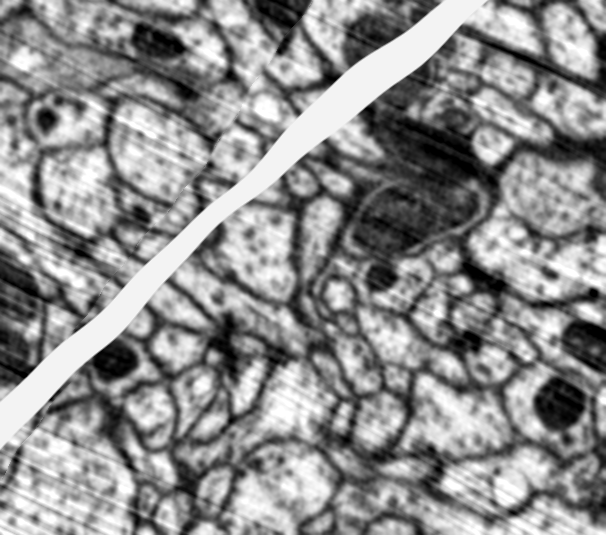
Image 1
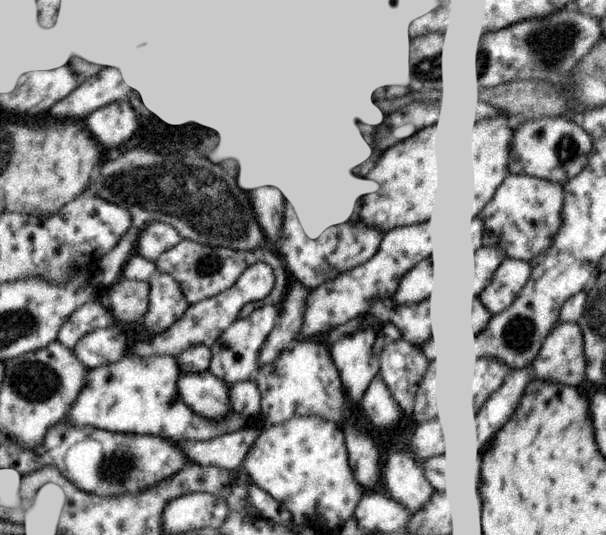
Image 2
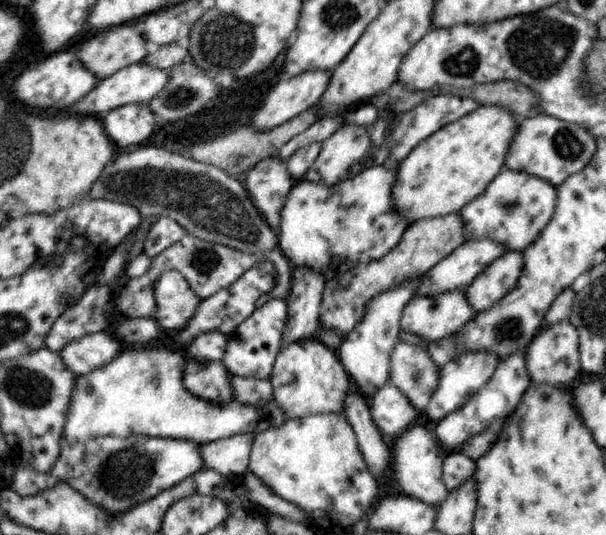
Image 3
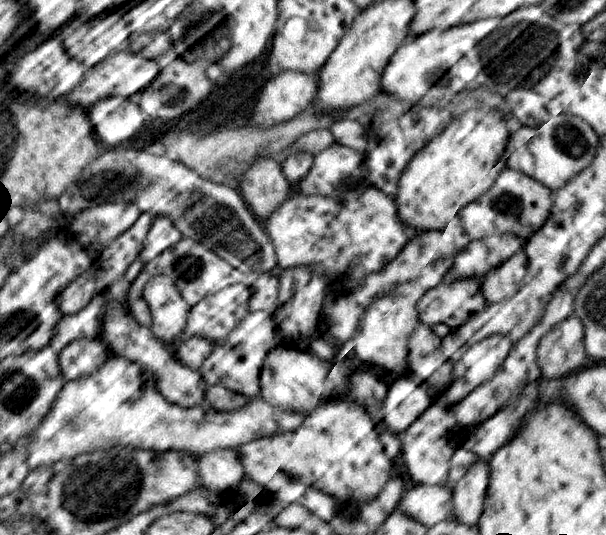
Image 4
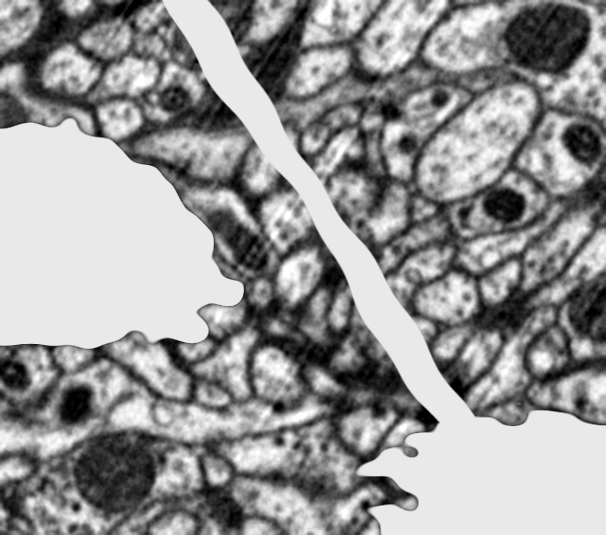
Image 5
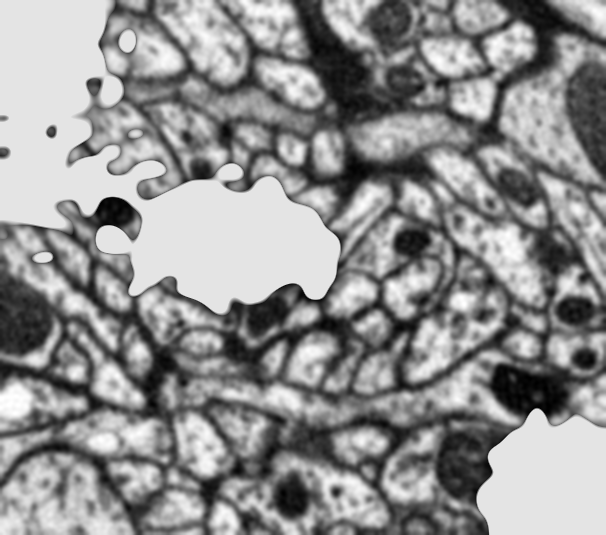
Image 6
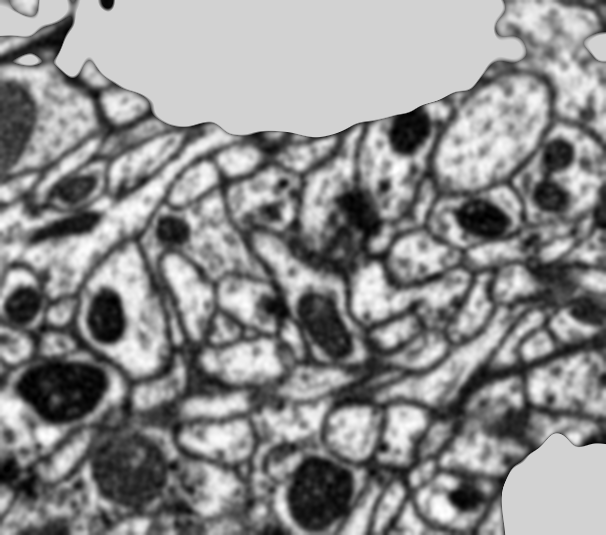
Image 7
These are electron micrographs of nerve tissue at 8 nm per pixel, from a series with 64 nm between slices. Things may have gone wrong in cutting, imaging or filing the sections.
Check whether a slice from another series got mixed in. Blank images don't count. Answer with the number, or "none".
none

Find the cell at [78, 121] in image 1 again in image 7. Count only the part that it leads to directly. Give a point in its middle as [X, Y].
[565, 182]

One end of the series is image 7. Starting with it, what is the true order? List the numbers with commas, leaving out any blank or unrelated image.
7, 6, 5, 4, 3, 2, 1

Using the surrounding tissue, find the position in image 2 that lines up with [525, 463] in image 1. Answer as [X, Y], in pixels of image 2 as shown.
[69, 436]

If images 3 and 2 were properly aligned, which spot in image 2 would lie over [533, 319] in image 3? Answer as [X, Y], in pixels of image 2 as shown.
[541, 324]

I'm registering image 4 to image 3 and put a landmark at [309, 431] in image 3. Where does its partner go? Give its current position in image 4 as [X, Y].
[325, 424]

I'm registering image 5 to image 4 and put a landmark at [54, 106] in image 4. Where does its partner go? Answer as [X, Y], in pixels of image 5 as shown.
[62, 111]

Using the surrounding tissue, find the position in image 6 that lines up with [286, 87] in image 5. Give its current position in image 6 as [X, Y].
[330, 102]

